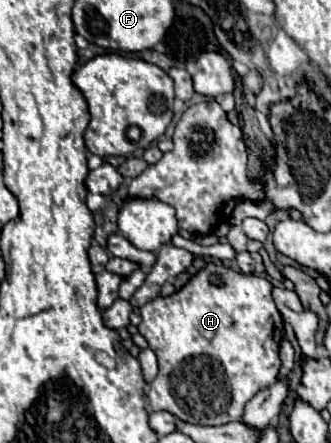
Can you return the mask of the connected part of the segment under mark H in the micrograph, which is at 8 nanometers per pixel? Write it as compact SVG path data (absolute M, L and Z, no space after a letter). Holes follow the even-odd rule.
M209 262L201 272L197 272L181 290L177 290L175 294L171 296L159 296L155 298L153 302L147 302L145 306L141 306L141 324L139 324L139 334L147 340L149 348L157 354L157 362L159 362L159 374L155 376L155 380L149 384L147 388L147 402L151 404L151 410L167 410L171 412L173 416L177 416L179 420L187 420L191 424L203 424L203 426L219 426L219 424L227 424L227 422L233 422L233 420L239 420L241 414L243 414L243 408L245 404L263 388L269 388L271 384L277 382L277 372L279 372L279 366L281 366L281 360L279 360L279 344L283 340L283 318L271 298L271 288L273 284L265 278L259 278L255 274L247 276L247 274L239 274L239 272L233 272L225 266L221 266L219 262ZM217 274L221 276L221 286L213 284L209 278Z

